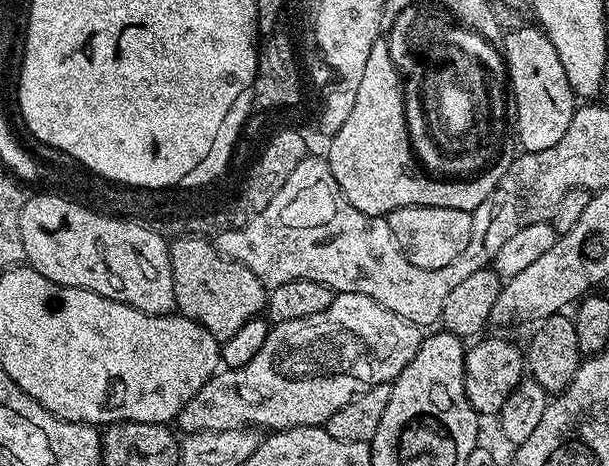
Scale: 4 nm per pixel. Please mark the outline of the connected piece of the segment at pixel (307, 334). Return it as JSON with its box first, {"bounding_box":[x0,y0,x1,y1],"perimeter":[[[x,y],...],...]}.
{"bounding_box":[175,293,422,433],"perimeter":[[[363,293],[334,294],[331,305],[327,305],[323,313],[270,326],[263,349],[259,349],[259,353],[255,353],[247,365],[221,369],[212,375],[207,385],[203,385],[203,389],[199,389],[199,393],[191,397],[189,404],[181,410],[175,420],[176,426],[181,426],[185,433],[226,431],[240,427],[266,427],[264,430],[272,433],[292,427],[322,426],[331,413],[335,413],[335,409],[343,409],[343,405],[347,405],[347,401],[360,391],[384,383],[392,384],[421,348],[422,338],[422,328],[399,317],[399,313],[379,305],[379,301],[363,297]]]}

